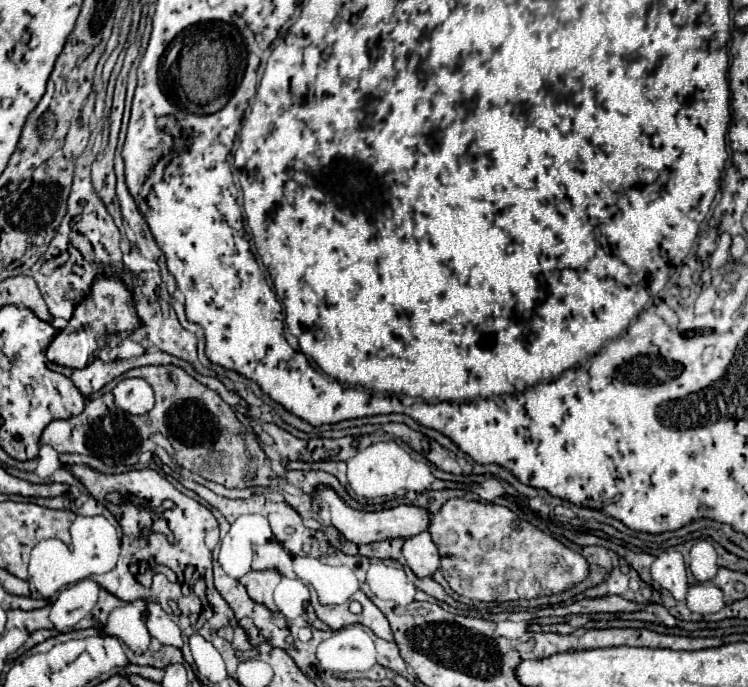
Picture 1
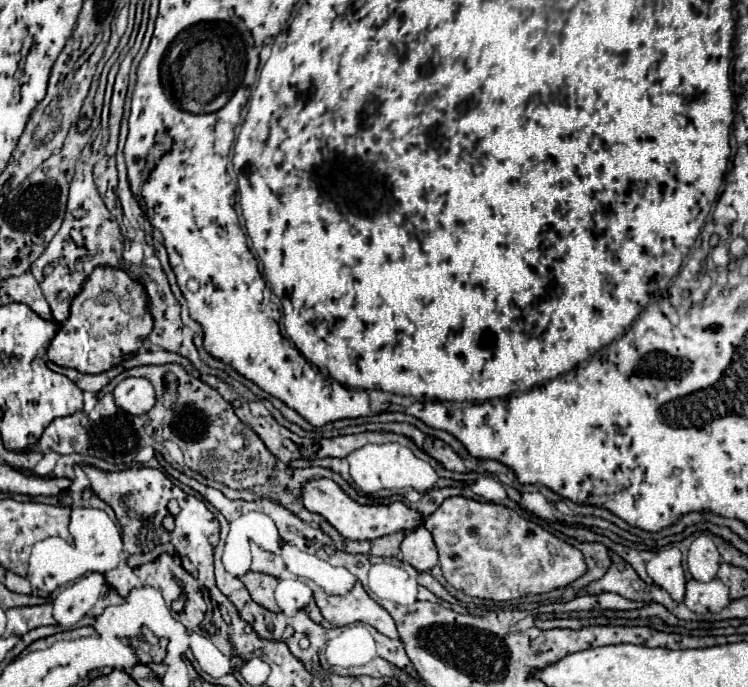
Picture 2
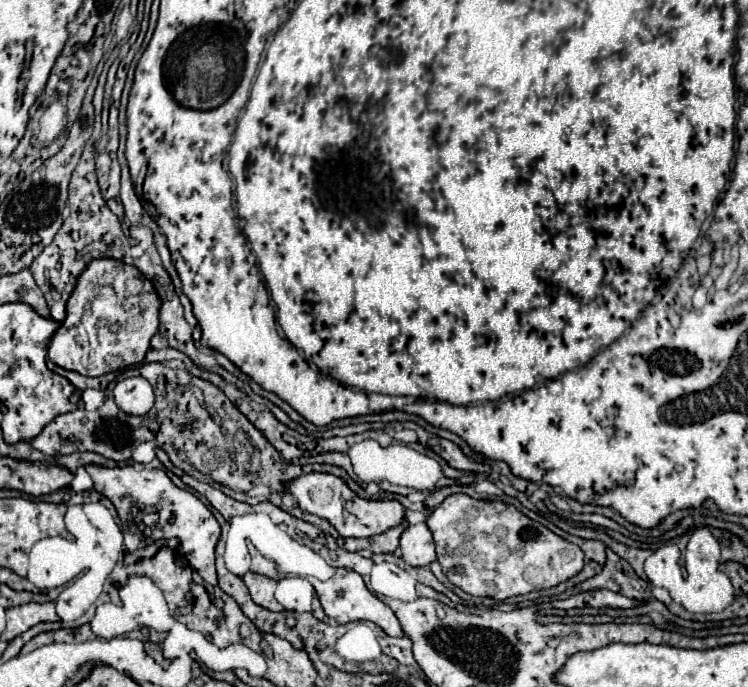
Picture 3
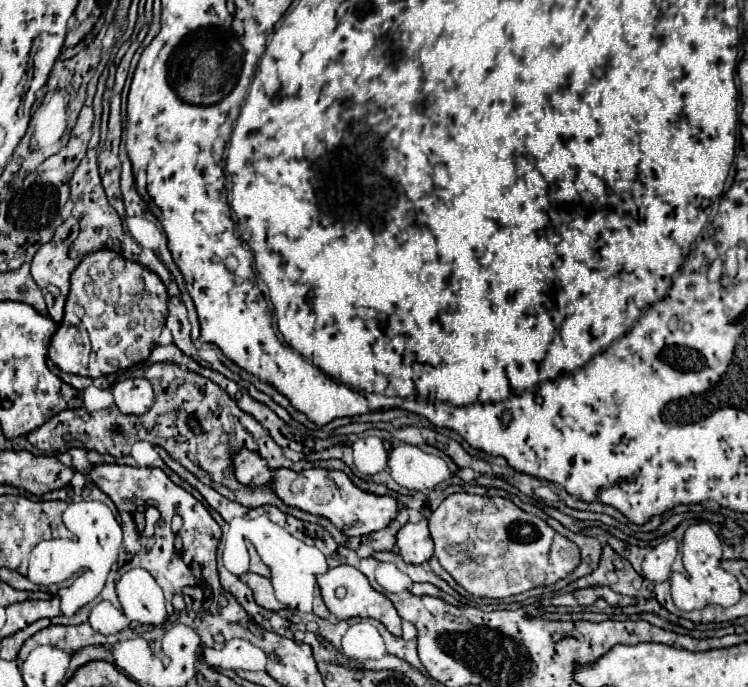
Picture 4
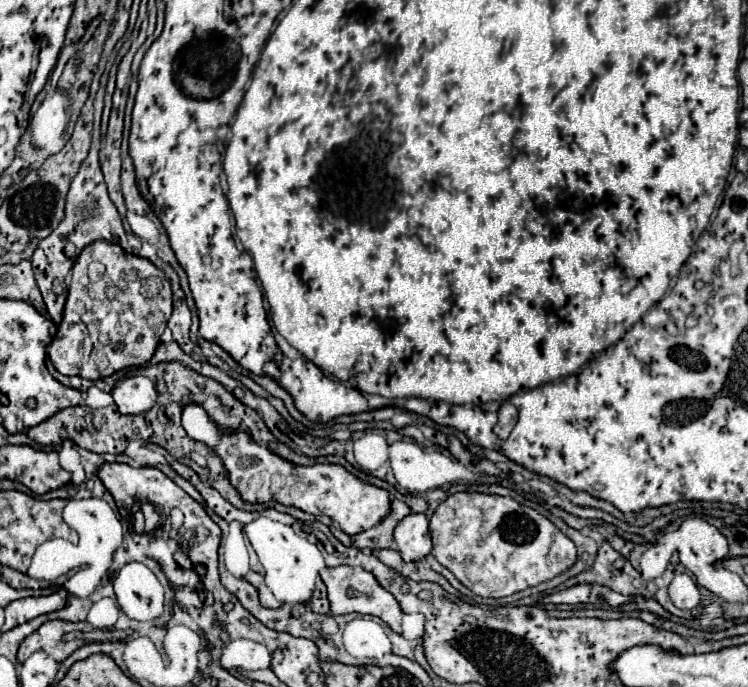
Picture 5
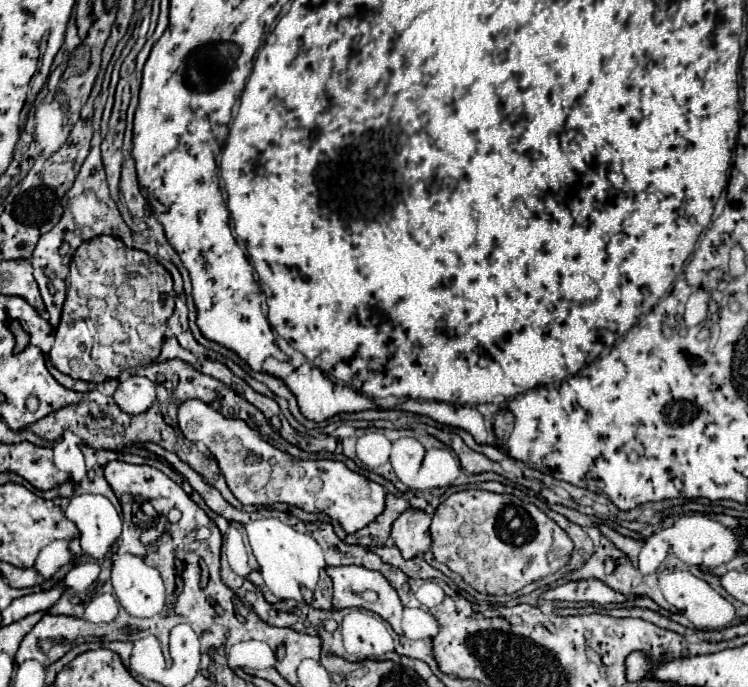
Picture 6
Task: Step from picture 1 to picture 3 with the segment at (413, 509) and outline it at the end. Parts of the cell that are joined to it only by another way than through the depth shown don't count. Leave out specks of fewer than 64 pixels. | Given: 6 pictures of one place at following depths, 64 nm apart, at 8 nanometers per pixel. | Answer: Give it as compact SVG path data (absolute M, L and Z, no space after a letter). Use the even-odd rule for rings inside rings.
M304 474L288 482L288 490L298 498L298 506L310 514L326 518L342 538L370 538L402 524L406 510L398 500L362 500L340 478L332 474Z

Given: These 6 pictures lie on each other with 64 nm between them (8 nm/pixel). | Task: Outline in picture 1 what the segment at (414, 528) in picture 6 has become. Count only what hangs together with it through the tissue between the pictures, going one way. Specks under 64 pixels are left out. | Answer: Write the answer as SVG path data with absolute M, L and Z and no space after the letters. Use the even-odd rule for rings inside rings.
M428 532L408 538L404 542L402 554L406 558L406 564L418 578L432 576L440 568L440 554Z

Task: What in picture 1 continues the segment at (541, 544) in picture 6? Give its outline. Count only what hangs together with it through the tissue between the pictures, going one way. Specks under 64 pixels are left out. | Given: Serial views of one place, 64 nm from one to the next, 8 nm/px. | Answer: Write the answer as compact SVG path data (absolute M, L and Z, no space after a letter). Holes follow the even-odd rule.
M464 498L448 500L440 508L440 512L432 516L428 532L432 534L432 540L440 550L440 556L442 556L440 570L446 582L456 594L466 596L470 600L510 602L510 600L532 600L538 596L552 596L580 584L590 572L584 556L566 548L556 538L540 532L530 522L520 520L512 510L490 504L490 502L464 500Z

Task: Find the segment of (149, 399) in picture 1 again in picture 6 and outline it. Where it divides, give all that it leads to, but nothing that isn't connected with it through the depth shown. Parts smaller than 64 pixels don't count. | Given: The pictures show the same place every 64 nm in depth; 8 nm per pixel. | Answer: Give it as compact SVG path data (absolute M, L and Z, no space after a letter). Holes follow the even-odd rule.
M128 376L116 388L116 404L126 414L142 414L156 400L156 386L148 378Z

